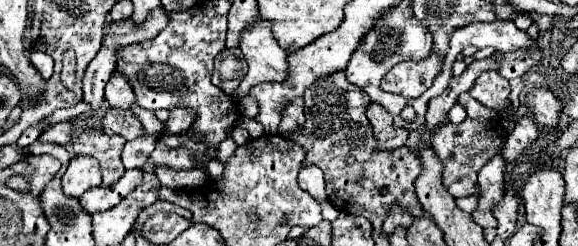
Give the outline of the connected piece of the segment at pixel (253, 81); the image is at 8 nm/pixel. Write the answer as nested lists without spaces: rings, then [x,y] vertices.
[[[258,21],[256,27],[250,27],[240,41],[240,49],[248,63],[248,73],[242,79],[240,87],[230,93],[230,99],[240,99],[250,93],[250,87],[272,81],[278,83],[290,77],[290,69],[286,63],[288,53],[276,43],[270,33],[270,23]]]

